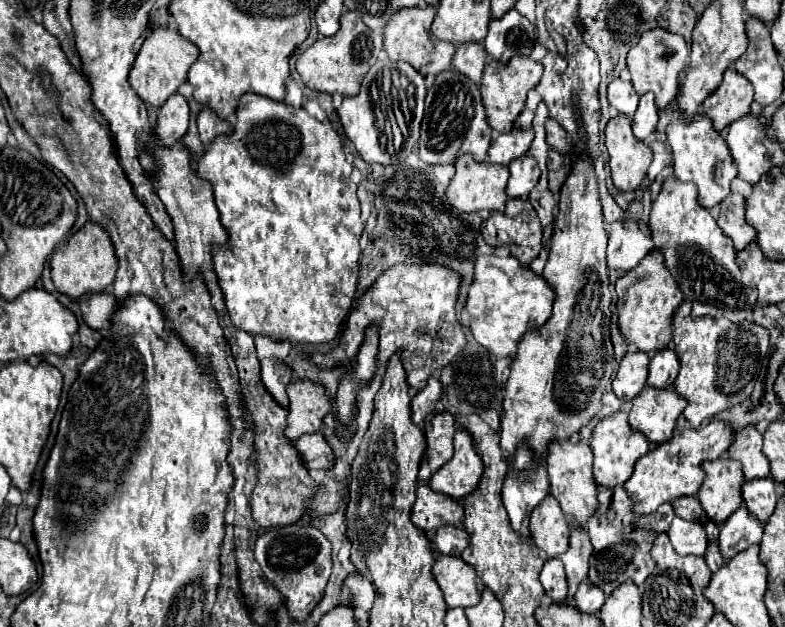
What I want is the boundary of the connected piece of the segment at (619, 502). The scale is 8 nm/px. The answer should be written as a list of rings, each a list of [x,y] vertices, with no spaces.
[[[601,486],[599,488],[599,512],[591,518],[591,524],[587,524],[587,532],[593,544],[593,556],[589,564],[589,580],[593,584],[599,584],[599,588],[605,590],[609,596],[623,580],[635,580],[635,584],[641,584],[651,572],[655,570],[655,560],[651,556],[651,546],[663,530],[671,526],[675,520],[675,510],[671,504],[659,506],[659,512],[651,516],[635,516],[629,512],[629,496],[623,486]]]

